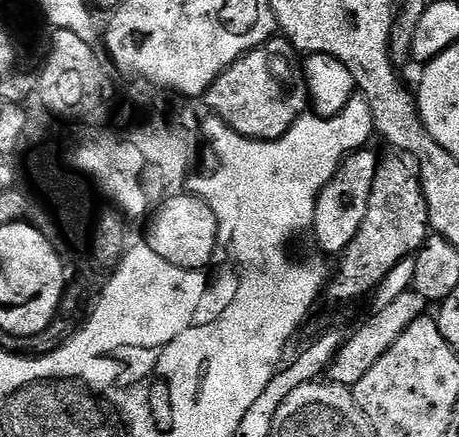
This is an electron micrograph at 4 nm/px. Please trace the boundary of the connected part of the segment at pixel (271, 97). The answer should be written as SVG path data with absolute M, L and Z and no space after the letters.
M281 36L274 37L264 46L258 46L256 50L247 52L242 58L235 60L235 64L228 66L205 91L203 102L209 105L208 113L226 122L244 138L254 138L260 142L273 142L276 138L282 138L295 124L295 120L307 110L307 104L299 104L299 100L291 100L293 96L297 96L301 88L289 86L289 82L285 82L287 78L283 74L283 68L267 60L269 54L283 52L283 50L285 50L285 70L295 68L295 63L298 61L295 51Z

